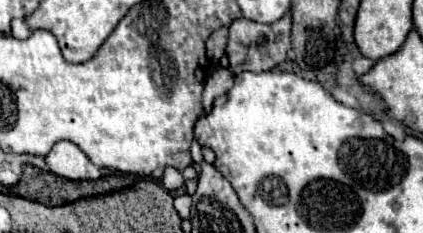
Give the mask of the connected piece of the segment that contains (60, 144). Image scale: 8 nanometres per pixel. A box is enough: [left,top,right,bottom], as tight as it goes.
[45,141,101,181]

